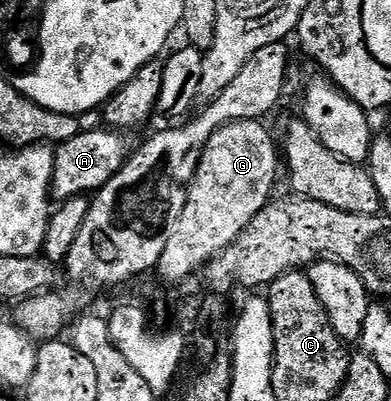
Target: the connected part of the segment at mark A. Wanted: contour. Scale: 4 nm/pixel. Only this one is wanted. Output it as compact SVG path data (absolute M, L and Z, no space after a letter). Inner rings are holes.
M107 127L82 130L74 138L55 149L55 170L52 175L52 197L57 203L64 203L78 196L91 195L100 190L121 171L130 155L128 140L123 131Z

